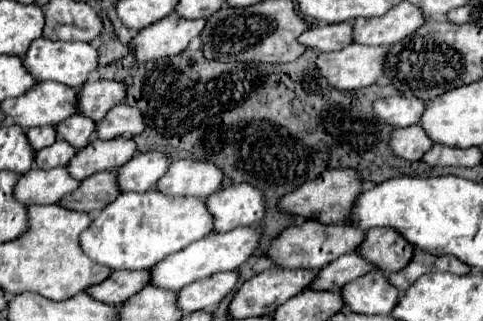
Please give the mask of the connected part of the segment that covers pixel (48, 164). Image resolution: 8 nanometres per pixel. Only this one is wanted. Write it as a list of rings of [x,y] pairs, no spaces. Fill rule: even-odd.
[[[57,140],[53,146],[47,146],[35,154],[35,162],[39,168],[49,170],[57,166],[65,166],[73,156],[77,154],[77,148],[71,146],[65,140]]]

